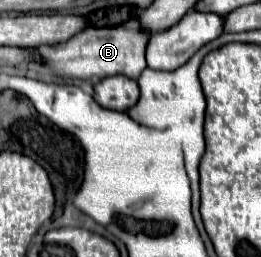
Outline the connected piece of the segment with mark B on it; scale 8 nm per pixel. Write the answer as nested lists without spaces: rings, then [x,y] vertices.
[[[131,20],[127,24],[115,28],[89,28],[71,40],[57,46],[39,46],[41,56],[45,58],[45,66],[59,76],[71,78],[107,78],[115,74],[123,74],[127,78],[139,78],[141,70],[145,70],[145,48],[149,42],[149,34],[139,30],[139,22]]]

